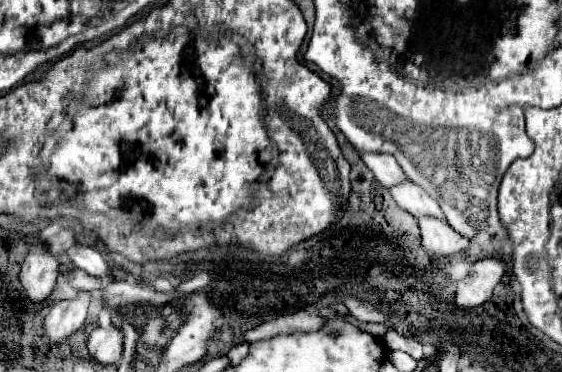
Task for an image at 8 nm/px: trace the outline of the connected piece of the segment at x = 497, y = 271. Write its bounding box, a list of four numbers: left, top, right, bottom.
[455,257,505,309]

